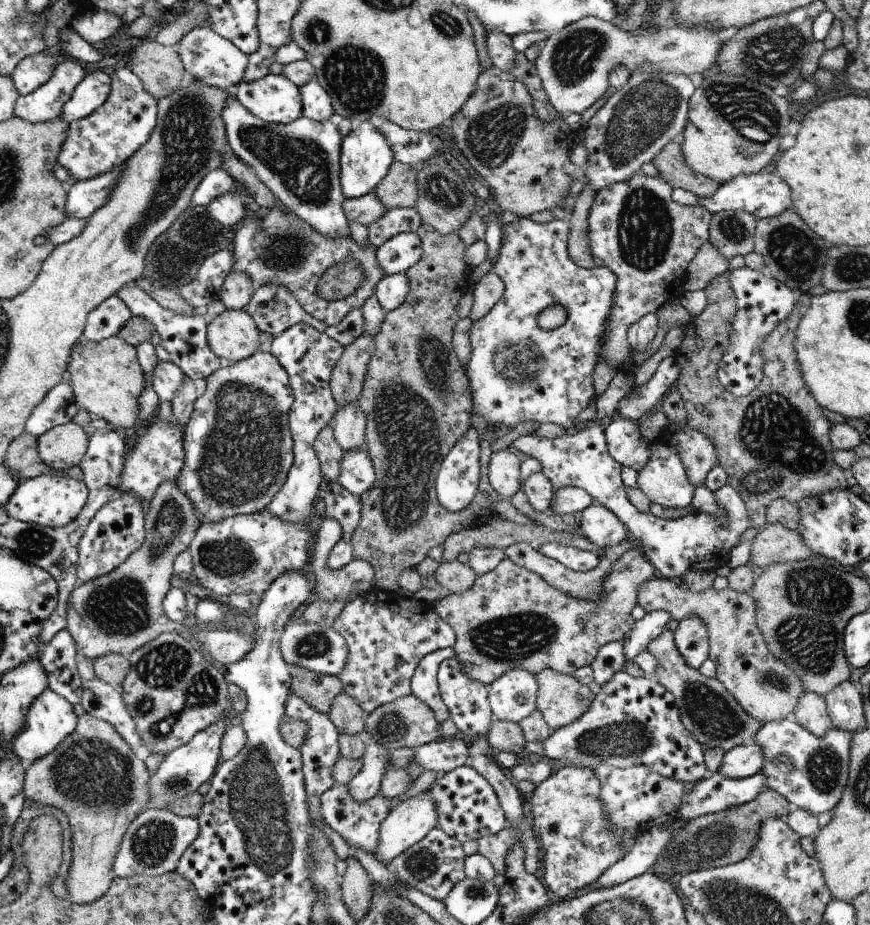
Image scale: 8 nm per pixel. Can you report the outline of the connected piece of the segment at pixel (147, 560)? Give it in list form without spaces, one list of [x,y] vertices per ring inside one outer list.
[[[174,481],[159,484],[154,496],[145,507],[145,541],[110,575],[104,575],[90,583],[80,584],[70,595],[67,610],[67,628],[78,650],[88,658],[108,653],[118,653],[128,658],[137,648],[164,633],[178,633],[193,640],[192,635],[205,630],[240,630],[238,622],[200,622],[197,627],[174,622],[163,608],[164,596],[170,588],[172,562],[178,554],[191,546],[198,534],[201,522],[195,514],[193,502],[179,489]]]

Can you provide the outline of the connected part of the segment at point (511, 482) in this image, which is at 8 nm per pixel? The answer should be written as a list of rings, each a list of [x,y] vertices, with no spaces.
[[[506,447],[494,450],[488,465],[489,482],[497,494],[510,499],[522,486],[521,462]]]

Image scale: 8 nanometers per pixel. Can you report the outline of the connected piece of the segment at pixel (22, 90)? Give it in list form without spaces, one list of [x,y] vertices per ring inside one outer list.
[[[42,51],[23,58],[19,62],[11,77],[15,81],[20,95],[26,96],[34,92],[45,82],[48,82],[48,79],[52,76],[53,70],[58,63],[48,53]]]

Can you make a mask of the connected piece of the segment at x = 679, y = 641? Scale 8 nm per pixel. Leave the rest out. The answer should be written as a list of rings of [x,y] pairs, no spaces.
[[[698,617],[682,619],[673,637],[676,648],[686,664],[699,670],[709,655],[708,629],[702,619]]]

